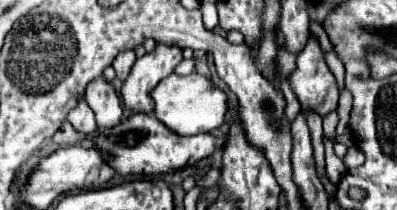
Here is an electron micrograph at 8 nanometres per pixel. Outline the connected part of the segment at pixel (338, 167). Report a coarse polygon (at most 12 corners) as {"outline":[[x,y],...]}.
{"outline":[[324,139],[326,173],[338,185],[346,173],[344,163],[334,155],[334,141]]}

